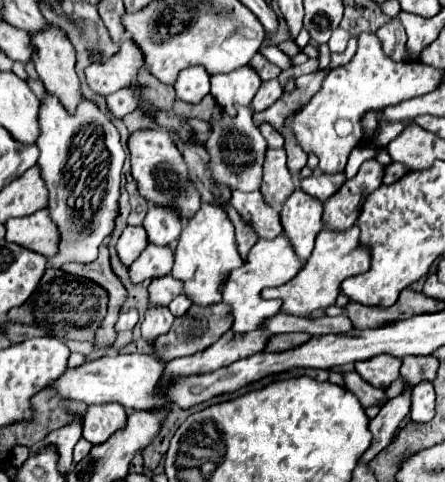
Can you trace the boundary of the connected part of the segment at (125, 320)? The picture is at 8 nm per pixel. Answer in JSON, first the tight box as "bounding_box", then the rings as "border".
{"bounding_box":[114,309,138,333],"border":[[[128,309],[128,311],[122,311],[122,313],[120,313],[114,329],[116,329],[116,333],[130,331],[136,323],[138,323],[138,311],[136,311],[136,309]]]}

